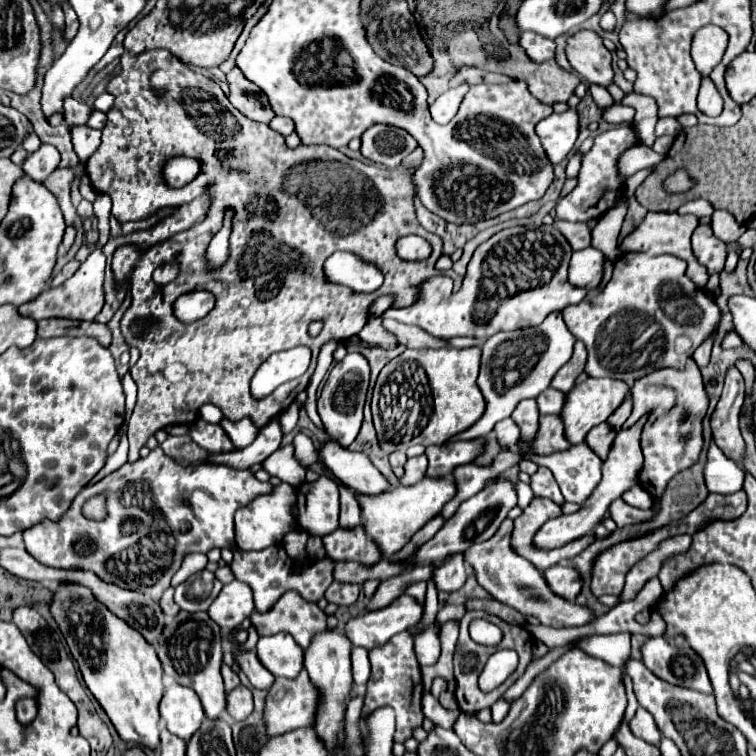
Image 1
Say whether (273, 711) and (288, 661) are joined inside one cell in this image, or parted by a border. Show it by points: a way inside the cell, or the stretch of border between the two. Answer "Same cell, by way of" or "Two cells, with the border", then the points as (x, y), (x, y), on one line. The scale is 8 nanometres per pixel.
Two cells, with the border (276, 678), (295, 679), (295, 677), (299, 675), (299, 673), (302, 670), (304, 670)

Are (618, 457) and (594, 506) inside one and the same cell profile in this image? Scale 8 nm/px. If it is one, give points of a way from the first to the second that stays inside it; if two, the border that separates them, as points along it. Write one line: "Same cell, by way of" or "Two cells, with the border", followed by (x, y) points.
Same cell, by way of (613, 482)

